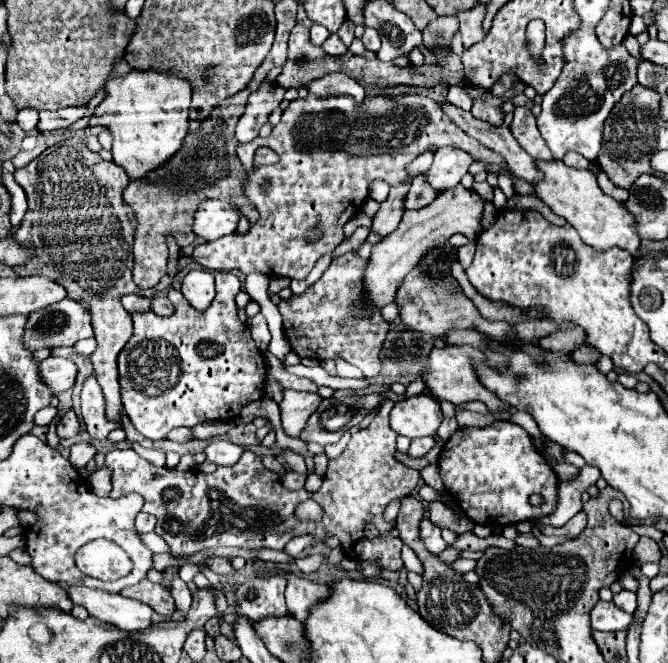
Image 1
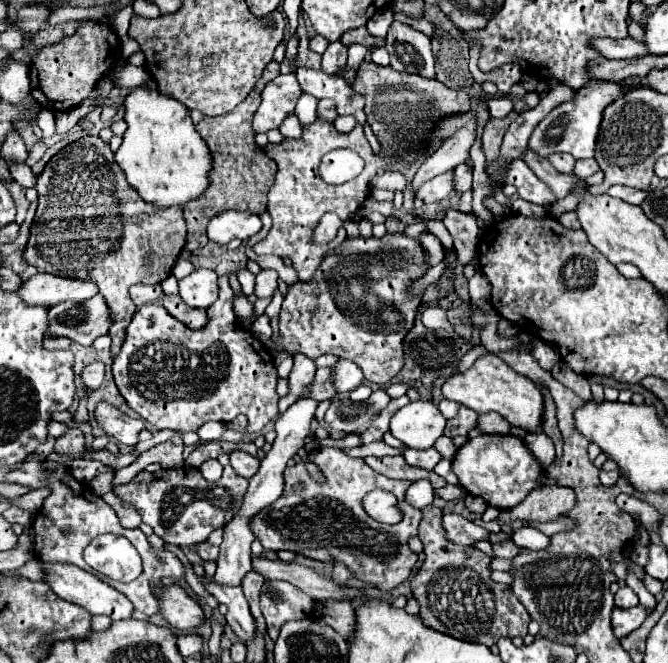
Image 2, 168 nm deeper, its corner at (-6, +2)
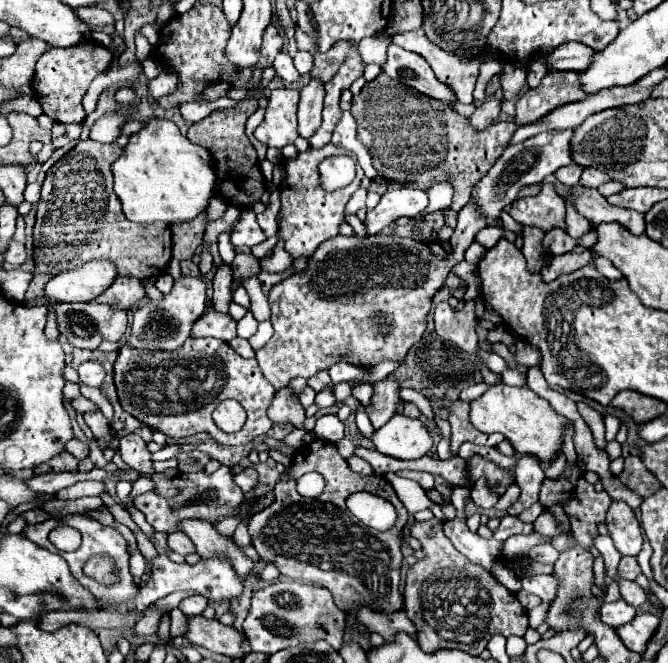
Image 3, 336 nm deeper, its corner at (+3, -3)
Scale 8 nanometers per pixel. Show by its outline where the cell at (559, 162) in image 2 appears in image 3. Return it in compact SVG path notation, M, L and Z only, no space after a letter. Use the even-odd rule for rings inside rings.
M571 163L571 165L567 165L567 167L559 167L553 175L555 175L555 179L561 181L563 185L573 187L573 185L579 183L579 177L581 177L581 165Z

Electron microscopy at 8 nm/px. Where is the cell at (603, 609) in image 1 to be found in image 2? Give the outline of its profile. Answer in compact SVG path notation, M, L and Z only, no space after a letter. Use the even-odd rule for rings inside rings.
M634 606L634 608L628 608L628 610L614 608L614 612L612 612L614 634L618 638L624 638L626 634L638 630L638 626L642 626L642 622L646 620L648 614L650 614L650 610L644 608L644 606Z

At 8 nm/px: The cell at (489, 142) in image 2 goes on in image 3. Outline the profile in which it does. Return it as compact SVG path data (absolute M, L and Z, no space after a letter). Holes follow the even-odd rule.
M385 73L365 83L361 93L353 97L351 113L357 121L357 137L371 153L379 177L413 181L417 189L427 189L437 181L449 181L455 187L451 203L455 211L469 201L473 185L493 167L517 127L513 121L499 121L477 133L469 127L467 117L459 115L453 107L445 107L443 101L413 91Z

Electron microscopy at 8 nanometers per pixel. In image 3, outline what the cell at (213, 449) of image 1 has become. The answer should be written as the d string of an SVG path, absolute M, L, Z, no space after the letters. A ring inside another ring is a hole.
M245 467L245 469L241 469L237 475L235 475L235 483L243 489L243 493L249 493L249 491L253 491L253 487L257 485L257 471L255 471L255 467Z

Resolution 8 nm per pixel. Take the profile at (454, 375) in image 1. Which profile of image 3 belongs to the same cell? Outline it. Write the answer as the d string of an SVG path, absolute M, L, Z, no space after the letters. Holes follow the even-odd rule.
M505 383L491 385L479 399L471 401L471 423L483 433L503 433L517 453L531 453L547 463L561 449L561 429L567 419L553 411L549 401L535 395L527 385L511 387Z

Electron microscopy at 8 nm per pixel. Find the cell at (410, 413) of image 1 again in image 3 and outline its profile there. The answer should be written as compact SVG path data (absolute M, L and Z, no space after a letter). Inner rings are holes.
M393 415L373 435L377 451L397 459L419 459L433 447L433 437L421 419Z

